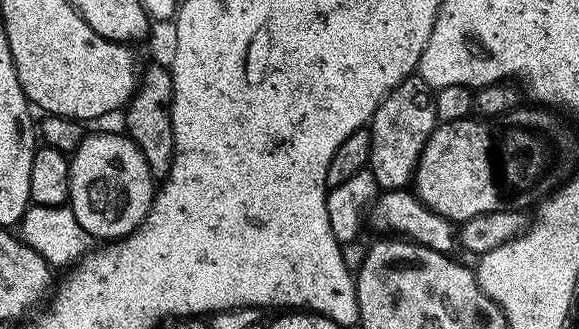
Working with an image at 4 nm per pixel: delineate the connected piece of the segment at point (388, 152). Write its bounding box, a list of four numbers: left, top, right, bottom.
[367,73,438,191]

